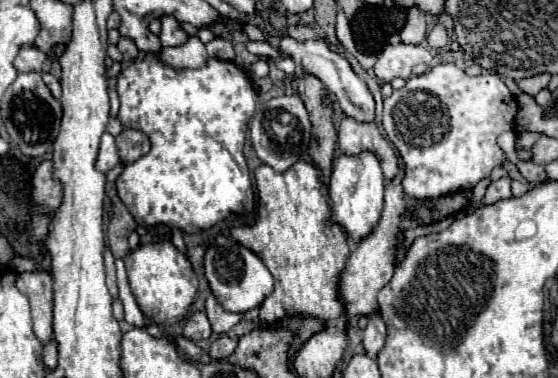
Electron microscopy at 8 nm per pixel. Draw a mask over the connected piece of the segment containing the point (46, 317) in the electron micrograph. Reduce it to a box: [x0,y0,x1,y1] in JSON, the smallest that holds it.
[16,273,54,345]

